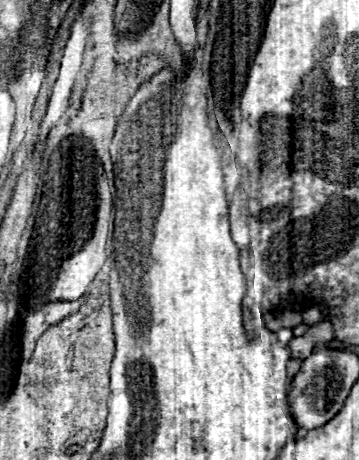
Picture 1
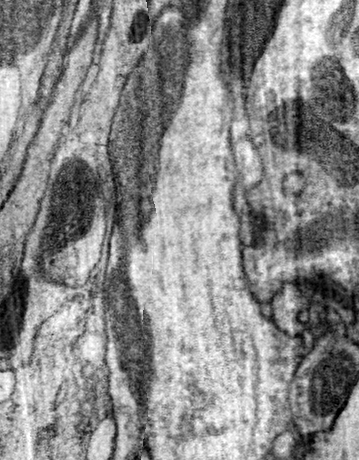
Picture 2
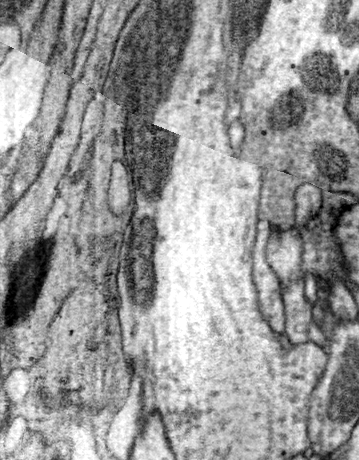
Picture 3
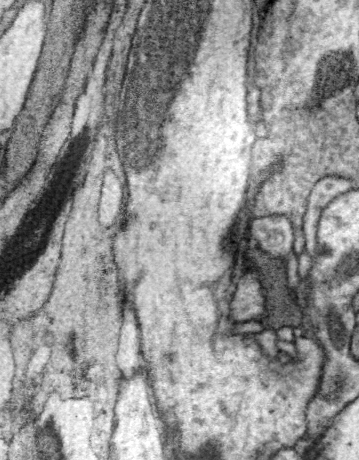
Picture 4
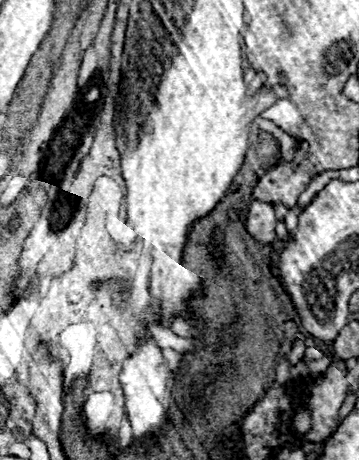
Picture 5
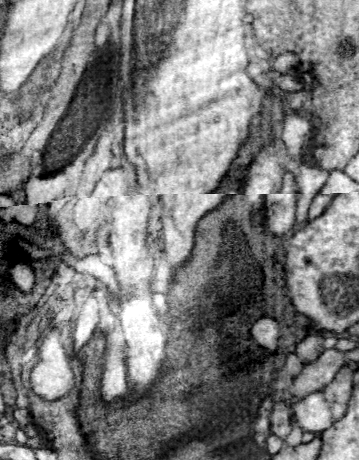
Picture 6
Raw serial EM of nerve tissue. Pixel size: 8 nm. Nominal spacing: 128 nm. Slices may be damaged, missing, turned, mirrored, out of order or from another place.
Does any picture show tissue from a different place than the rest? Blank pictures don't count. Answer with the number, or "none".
none

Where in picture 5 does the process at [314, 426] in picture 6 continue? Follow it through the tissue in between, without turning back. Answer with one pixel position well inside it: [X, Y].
[302, 421]

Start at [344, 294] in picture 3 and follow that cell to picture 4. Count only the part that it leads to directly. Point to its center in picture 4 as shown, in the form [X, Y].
[328, 188]

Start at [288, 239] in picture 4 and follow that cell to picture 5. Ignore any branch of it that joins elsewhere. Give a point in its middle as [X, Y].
[261, 221]

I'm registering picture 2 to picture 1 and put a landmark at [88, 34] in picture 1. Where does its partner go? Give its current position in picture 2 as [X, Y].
[85, 33]

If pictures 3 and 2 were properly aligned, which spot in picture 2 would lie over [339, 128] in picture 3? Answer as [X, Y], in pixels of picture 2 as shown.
[353, 122]

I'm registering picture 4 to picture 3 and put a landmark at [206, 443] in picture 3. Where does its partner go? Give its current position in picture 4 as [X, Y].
[192, 438]

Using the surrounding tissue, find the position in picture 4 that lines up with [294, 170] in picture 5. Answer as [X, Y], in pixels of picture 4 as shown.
[304, 175]

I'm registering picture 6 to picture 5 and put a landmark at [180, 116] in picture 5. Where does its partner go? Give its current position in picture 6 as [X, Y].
[179, 122]

